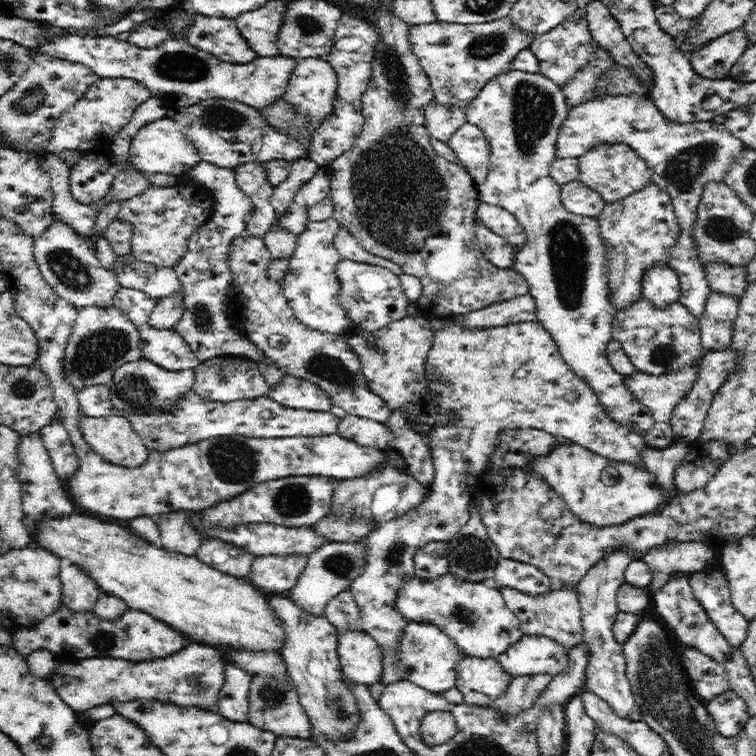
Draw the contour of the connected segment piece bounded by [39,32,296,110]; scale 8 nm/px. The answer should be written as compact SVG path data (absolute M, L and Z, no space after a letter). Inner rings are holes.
M105 32L96 36L68 35L52 39L40 53L80 63L99 77L133 78L162 98L171 109L190 107L211 98L238 101L255 109L272 104L283 96L296 59L286 55L258 57L248 64L230 64L217 56L192 46L184 36L168 36L152 47L136 46Z

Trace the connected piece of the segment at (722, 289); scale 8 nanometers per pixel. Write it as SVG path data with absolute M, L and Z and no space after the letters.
M708 266L706 279L712 293L726 294L740 300L745 293L749 279L746 266Z

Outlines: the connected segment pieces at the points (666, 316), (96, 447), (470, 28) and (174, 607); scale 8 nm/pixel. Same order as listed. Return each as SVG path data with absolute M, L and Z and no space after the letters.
M642 300L634 306L615 313L612 321L612 339L615 339L628 355L634 370L660 376L680 372L698 364L706 350L701 344L699 317L687 306L676 303L668 309L657 309Z
M116 414L98 418L86 418L83 416L81 431L93 450L111 465L133 469L142 466L151 453L149 448L143 443L140 435L132 430L130 422Z
M509 14L490 22L481 22L475 25L457 25L456 23L438 21L412 25L409 26L408 36L414 54L419 58L422 68L428 73L435 92L435 99L438 102L451 102L463 107L480 92L480 88L488 80L492 80L496 74L512 70L516 56L520 51L530 49L534 38L531 32L526 32L522 30L521 26L516 26Z
M67 516L55 521L42 523L37 531L37 540L45 549L53 552L57 557L66 556L78 566L85 568L98 581L102 591L115 594L123 598L129 608L142 610L152 614L154 618L164 620L170 626L178 626L188 637L206 642L208 645L226 646L233 650L242 649L248 653L278 653L283 651L287 641L287 632L284 623L274 608L270 606L270 598L252 584L242 578L228 576L220 570L210 568L208 564L200 562L196 556L172 554L168 550L156 548L146 540L134 536L133 532L124 530L118 524L104 524L100 520L88 516Z

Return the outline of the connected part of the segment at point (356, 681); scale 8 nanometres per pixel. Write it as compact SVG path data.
M362 630L339 635L338 654L348 685L372 687L382 682L385 654L372 636Z

